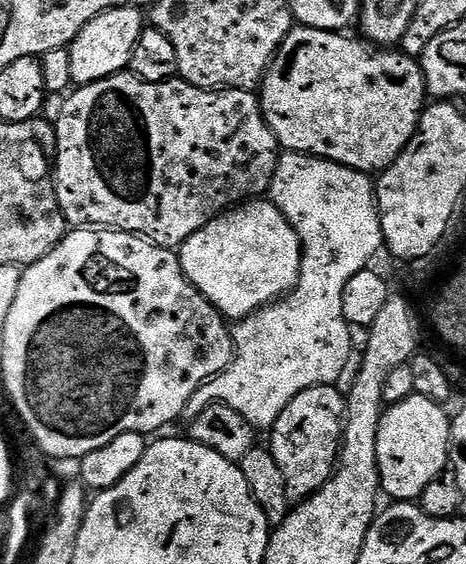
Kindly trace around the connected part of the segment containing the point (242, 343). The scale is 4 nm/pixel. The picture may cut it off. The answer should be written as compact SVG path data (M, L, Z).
M284 151L280 155L279 160L275 163L275 173L271 178L271 187L269 189L269 199L275 204L277 210L291 224L296 235L299 236L299 247L303 251L303 260L299 263L299 277L295 281L293 287L282 298L267 304L263 308L251 313L250 316L243 317L234 325L231 332L231 342L233 345L233 355L230 364L219 373L218 376L211 377L206 384L202 384L195 393L193 398L186 406L188 413L194 414L210 406L210 404L224 404L229 410L237 410L237 414L241 414L241 418L245 418L251 427L256 430L269 430L277 422L277 418L281 414L281 410L285 410L285 406L289 402L293 402L293 398L297 398L297 394L301 394L310 388L322 388L331 386L336 383L343 369L343 363L348 360L349 352L347 352L347 339L350 338L352 329L346 320L343 319L343 291L349 282L349 278L353 278L358 272L364 271L368 267L367 264L375 256L378 248L384 247L383 231L381 230L381 222L379 221L379 209L375 203L375 186L372 177L365 172L358 172L349 166L341 166L332 160L322 160L320 156L308 156L301 152Z

